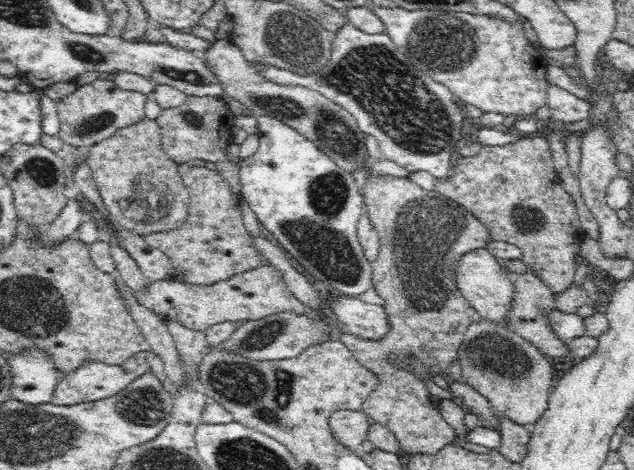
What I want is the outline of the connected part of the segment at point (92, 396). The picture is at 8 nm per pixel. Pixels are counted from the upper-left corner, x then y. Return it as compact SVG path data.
M139 353L127 360L123 365L111 365L110 363L87 360L86 363L82 363L75 371L65 374L59 381L52 403L63 406L77 405L98 402L99 400L116 396L124 389L127 389L133 380L143 377L144 374L150 372L147 358L147 353Z

